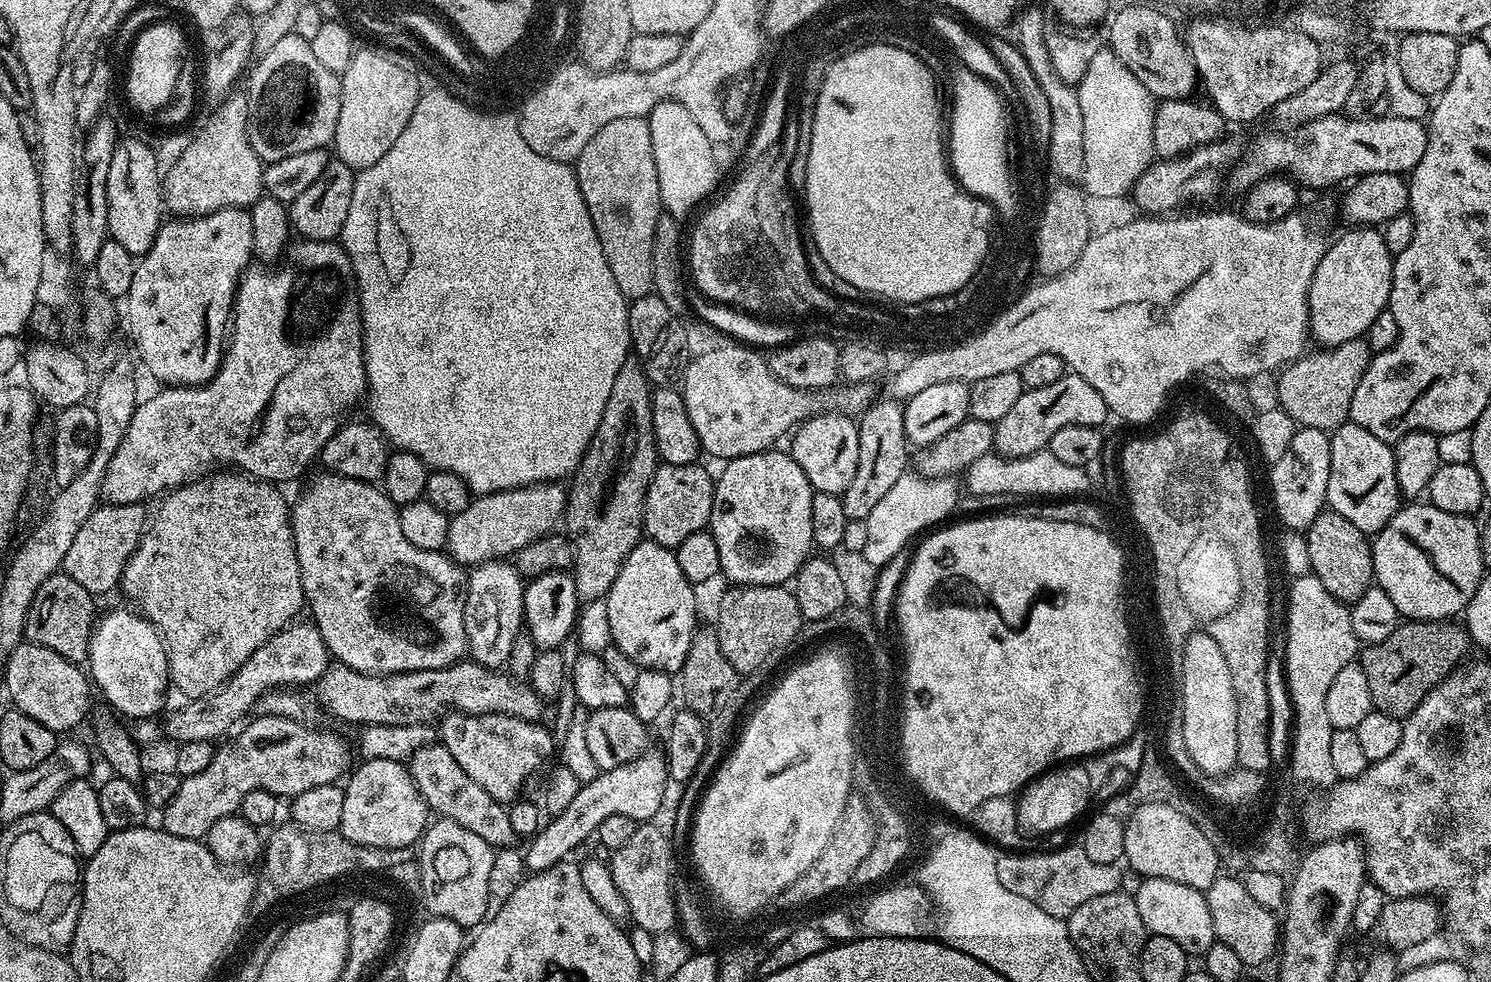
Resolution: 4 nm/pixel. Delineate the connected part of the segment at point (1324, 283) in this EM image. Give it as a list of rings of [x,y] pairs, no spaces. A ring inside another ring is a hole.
[[[1352,226],[1347,230],[1349,232],[1342,233],[1337,240],[1333,239],[1329,243],[1327,250],[1322,254],[1322,262],[1318,262],[1318,270],[1314,270],[1314,278],[1310,282],[1310,290],[1308,291],[1308,326],[1310,336],[1313,341],[1317,340],[1320,343],[1317,345],[1324,348],[1337,348],[1342,342],[1361,339],[1367,333],[1370,322],[1374,322],[1374,318],[1378,318],[1378,314],[1386,311],[1390,290],[1392,289],[1392,261],[1394,257],[1390,250],[1386,250],[1383,231],[1377,230],[1372,226]]]

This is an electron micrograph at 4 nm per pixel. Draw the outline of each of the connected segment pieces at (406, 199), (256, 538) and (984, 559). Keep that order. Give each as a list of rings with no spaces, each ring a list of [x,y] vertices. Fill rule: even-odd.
[[[430,92],[414,106],[412,120],[406,122],[406,130],[398,134],[394,146],[374,162],[374,166],[362,168],[356,172],[354,195],[350,197],[350,210],[346,214],[346,226],[342,226],[338,237],[343,244],[346,254],[352,263],[356,275],[356,286],[360,293],[360,317],[364,323],[364,365],[366,366],[366,405],[372,411],[371,423],[380,429],[393,449],[401,452],[413,452],[422,458],[429,469],[442,472],[452,472],[465,484],[473,494],[485,492],[505,492],[511,488],[524,488],[527,484],[546,484],[560,482],[571,477],[587,453],[591,439],[594,438],[598,424],[602,420],[603,410],[606,408],[607,398],[613,389],[614,378],[617,377],[624,363],[630,360],[632,335],[628,325],[629,301],[625,300],[622,290],[618,290],[618,282],[614,282],[614,274],[610,274],[610,266],[606,262],[606,254],[602,254],[602,242],[598,242],[598,234],[594,230],[594,222],[590,218],[590,210],[586,210],[586,202],[582,198],[582,190],[578,186],[572,164],[563,164],[550,158],[542,158],[542,154],[534,154],[530,146],[526,146],[526,138],[522,138],[518,121],[508,114],[489,114],[483,112],[480,118],[472,117],[472,112],[465,110],[464,105],[446,102],[440,95],[433,96]]]
[[[220,470],[212,475],[173,488],[159,501],[156,517],[151,517],[140,545],[126,562],[122,581],[125,594],[164,641],[171,683],[184,698],[207,696],[221,688],[254,650],[293,623],[306,604],[292,537],[290,504],[276,489],[279,487],[236,470]]]
[[[1034,514],[986,515],[990,516],[964,520],[961,524],[949,523],[929,531],[917,546],[896,592],[896,628],[900,631],[900,644],[904,647],[902,665],[906,668],[906,766],[913,767],[914,775],[920,776],[920,781],[934,792],[936,800],[955,804],[980,797],[1011,797],[1041,772],[1061,762],[1084,758],[1080,756],[1095,757],[1120,744],[1128,744],[1141,727],[1140,715],[1146,712],[1142,699],[1136,694],[1136,684],[1132,680],[1135,667],[1129,659],[1128,640],[1124,640],[1124,624],[1120,624],[1118,615],[1116,594],[1120,592],[1120,555],[1125,549],[1116,545],[1100,528],[1078,526],[1074,522],[1050,522]]]

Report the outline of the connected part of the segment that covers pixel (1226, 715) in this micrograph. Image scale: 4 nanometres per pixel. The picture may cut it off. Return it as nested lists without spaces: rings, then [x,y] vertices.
[[[1197,630],[1186,640],[1178,665],[1178,692],[1183,703],[1178,711],[1189,756],[1208,778],[1224,778],[1237,767],[1238,706],[1224,648],[1207,631]]]

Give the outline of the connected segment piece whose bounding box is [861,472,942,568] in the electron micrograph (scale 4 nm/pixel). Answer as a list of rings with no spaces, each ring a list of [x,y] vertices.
[[[916,472],[904,473],[893,489],[882,498],[867,519],[866,546],[861,554],[872,565],[885,567],[902,548],[920,531],[927,531],[941,523],[938,514],[938,477],[924,477]]]

